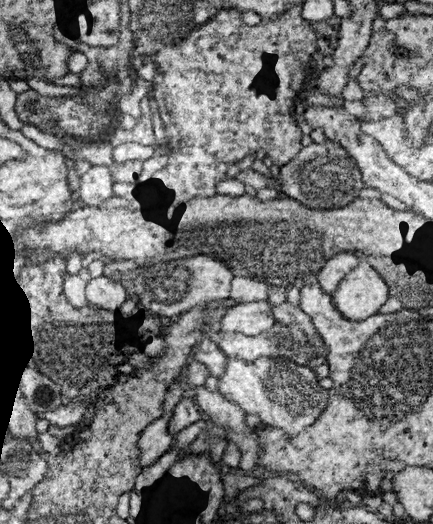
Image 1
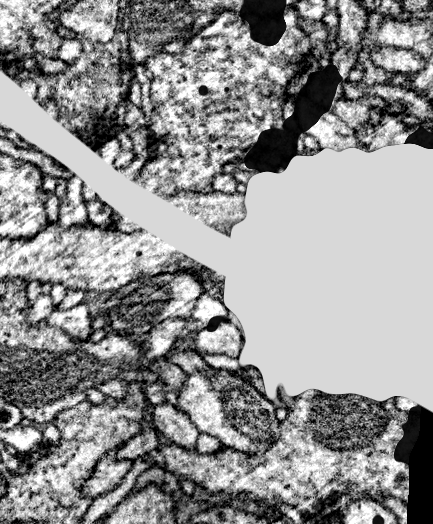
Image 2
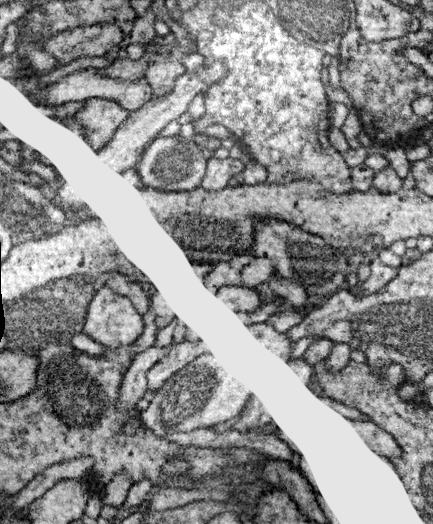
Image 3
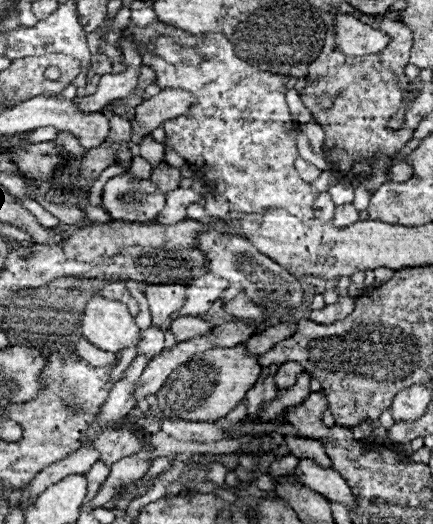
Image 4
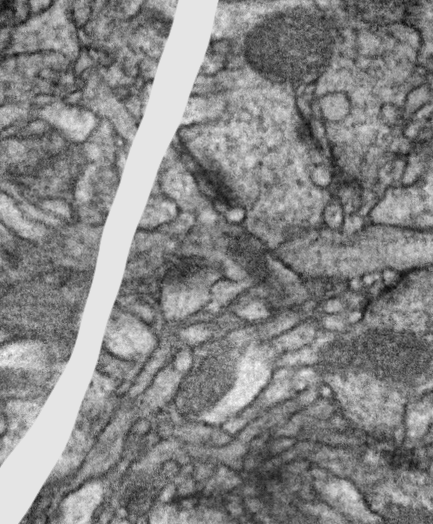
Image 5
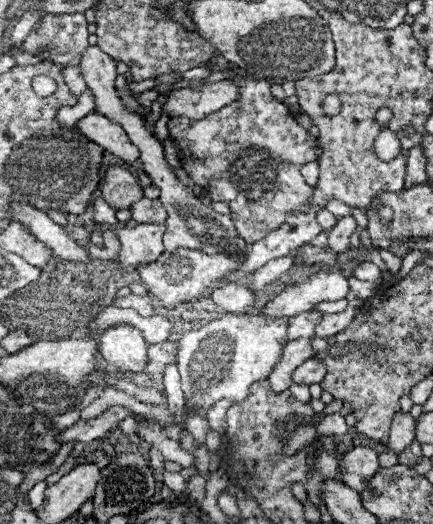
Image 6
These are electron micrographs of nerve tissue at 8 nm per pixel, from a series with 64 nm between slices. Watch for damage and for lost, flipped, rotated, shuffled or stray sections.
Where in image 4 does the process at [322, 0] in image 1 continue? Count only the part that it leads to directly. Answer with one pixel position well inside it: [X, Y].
[142, 13]

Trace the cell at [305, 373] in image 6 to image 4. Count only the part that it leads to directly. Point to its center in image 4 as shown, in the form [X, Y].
[286, 375]

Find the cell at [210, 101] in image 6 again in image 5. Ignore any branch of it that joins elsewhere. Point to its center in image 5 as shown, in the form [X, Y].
[192, 110]

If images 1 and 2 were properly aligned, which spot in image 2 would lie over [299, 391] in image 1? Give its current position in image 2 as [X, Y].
[258, 421]

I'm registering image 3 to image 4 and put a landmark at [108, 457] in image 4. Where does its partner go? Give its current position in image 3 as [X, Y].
[108, 462]

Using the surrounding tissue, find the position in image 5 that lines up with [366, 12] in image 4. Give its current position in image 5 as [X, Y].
[373, 15]

